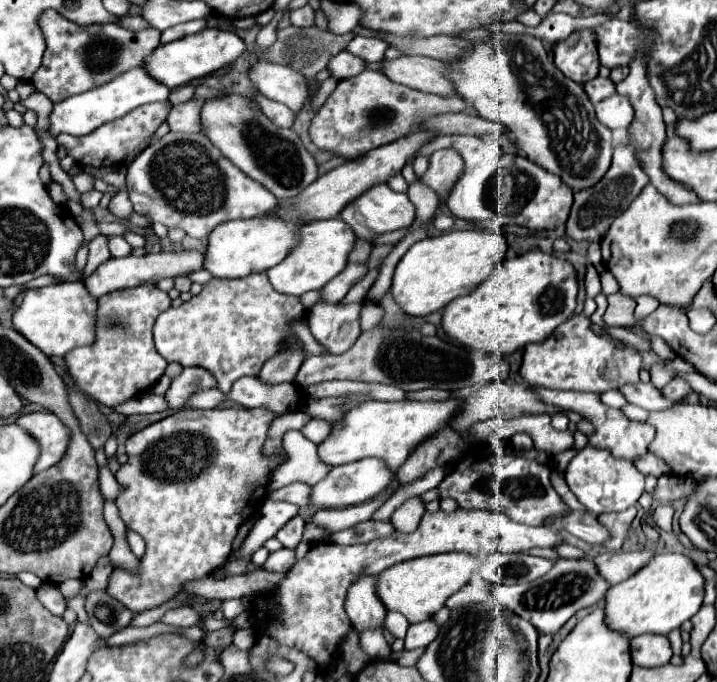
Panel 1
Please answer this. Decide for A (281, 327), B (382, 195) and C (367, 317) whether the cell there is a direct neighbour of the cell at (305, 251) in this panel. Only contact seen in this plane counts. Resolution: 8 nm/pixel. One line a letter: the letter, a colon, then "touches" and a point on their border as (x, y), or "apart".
A: touches (278, 290)
B: touches (349, 226)
C: apart

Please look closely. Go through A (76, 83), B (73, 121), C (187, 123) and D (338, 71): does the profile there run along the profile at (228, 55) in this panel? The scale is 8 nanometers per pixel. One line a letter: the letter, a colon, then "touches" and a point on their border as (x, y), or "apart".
A: touches (149, 55)
B: touches (156, 78)
C: apart
D: apart

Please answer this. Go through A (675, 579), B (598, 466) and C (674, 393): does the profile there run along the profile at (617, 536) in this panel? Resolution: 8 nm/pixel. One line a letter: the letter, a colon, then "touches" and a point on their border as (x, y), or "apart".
A: apart
B: touches (616, 511)
C: apart

